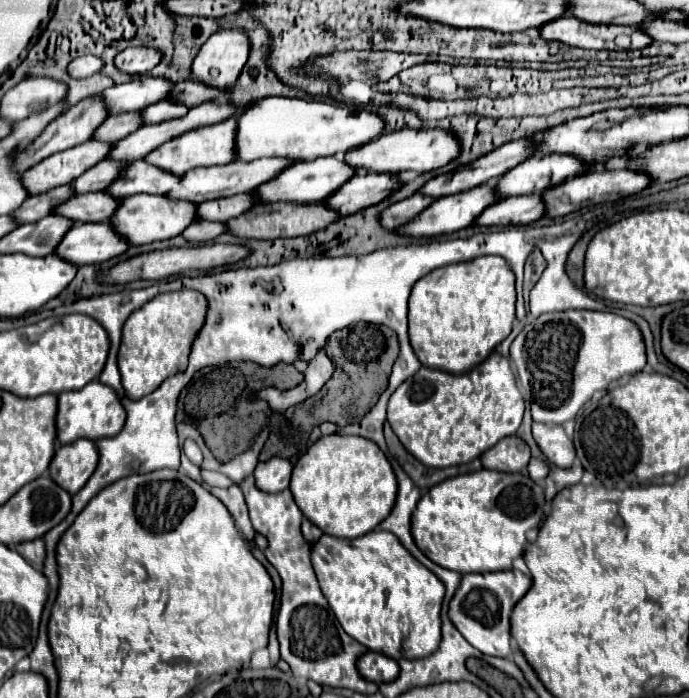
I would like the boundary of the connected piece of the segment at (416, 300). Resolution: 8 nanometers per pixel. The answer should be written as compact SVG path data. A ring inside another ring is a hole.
M477 257L421 277L409 297L409 341L425 367L453 375L483 363L511 333L515 319L515 275L501 257Z

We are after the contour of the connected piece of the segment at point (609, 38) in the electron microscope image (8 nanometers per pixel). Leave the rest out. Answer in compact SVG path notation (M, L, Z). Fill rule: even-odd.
M575 17L553 19L553 23L545 23L545 27L541 27L539 35L547 41L561 41L571 47L607 51L625 51L629 47L641 49L653 41L635 26L591 25L581 23Z

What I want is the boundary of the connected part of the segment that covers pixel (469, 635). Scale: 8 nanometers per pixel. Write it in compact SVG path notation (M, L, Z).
M493 571L493 573L469 573L461 577L461 583L449 603L449 619L455 629L477 651L495 657L507 657L511 651L511 625L509 615L515 603L529 591L531 577L517 571Z

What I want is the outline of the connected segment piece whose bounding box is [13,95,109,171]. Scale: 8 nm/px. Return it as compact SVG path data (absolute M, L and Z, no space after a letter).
M99 95L87 97L87 99L79 101L77 105L69 107L65 113L61 113L61 117L53 119L53 123L49 123L49 125L45 127L45 131L33 141L33 145L29 145L25 151L17 151L17 155L13 155L13 169L15 169L15 171L21 171L21 169L25 171L25 169L33 167L33 165L39 163L41 159L53 155L53 153L57 153L57 151L65 151L65 149L69 149L69 147L75 147L75 145L79 145L79 143L89 141L89 139L93 137L93 131L105 121L107 115L109 115L109 113L105 111L105 105L101 103Z

